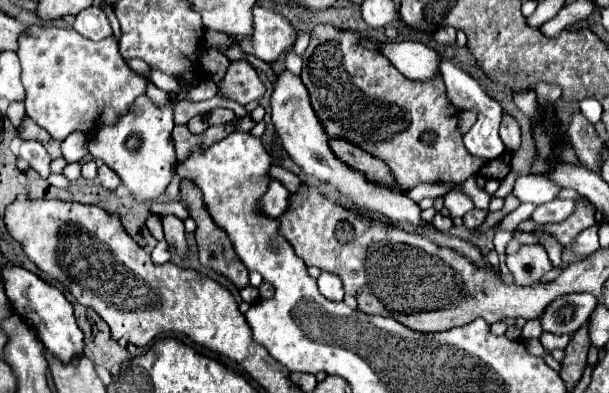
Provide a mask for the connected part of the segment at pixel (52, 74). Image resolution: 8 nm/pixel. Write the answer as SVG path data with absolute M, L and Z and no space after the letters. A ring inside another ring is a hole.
M28 25L18 37L16 53L22 65L26 115L58 141L76 131L96 135L98 129L114 125L136 97L146 93L146 79L128 67L114 35L94 43L74 29Z

